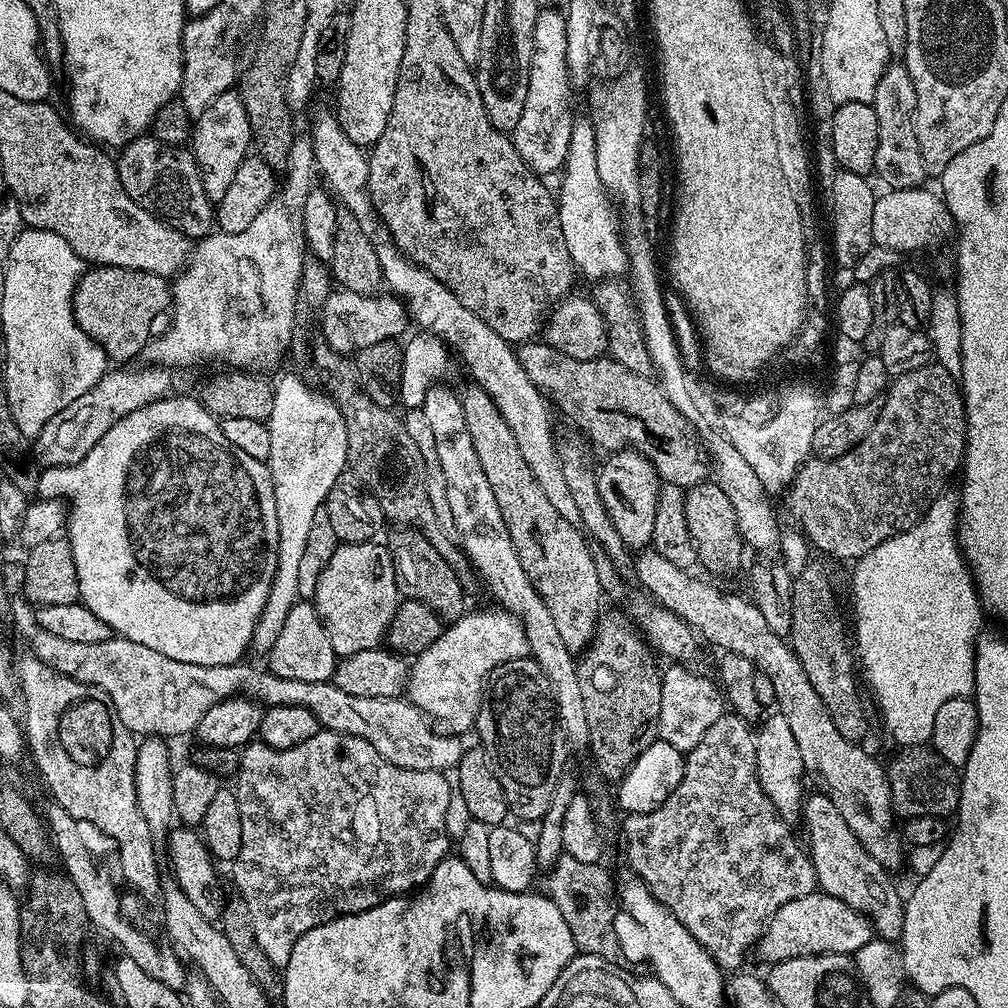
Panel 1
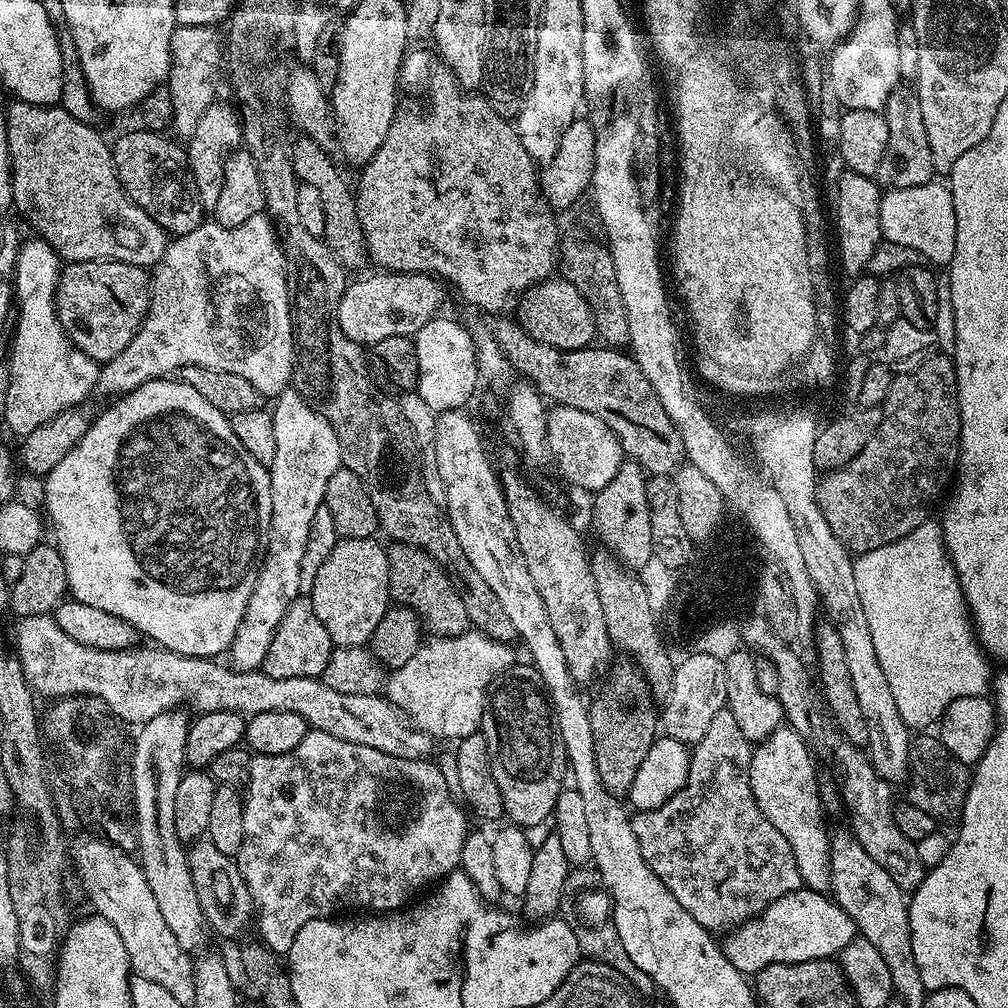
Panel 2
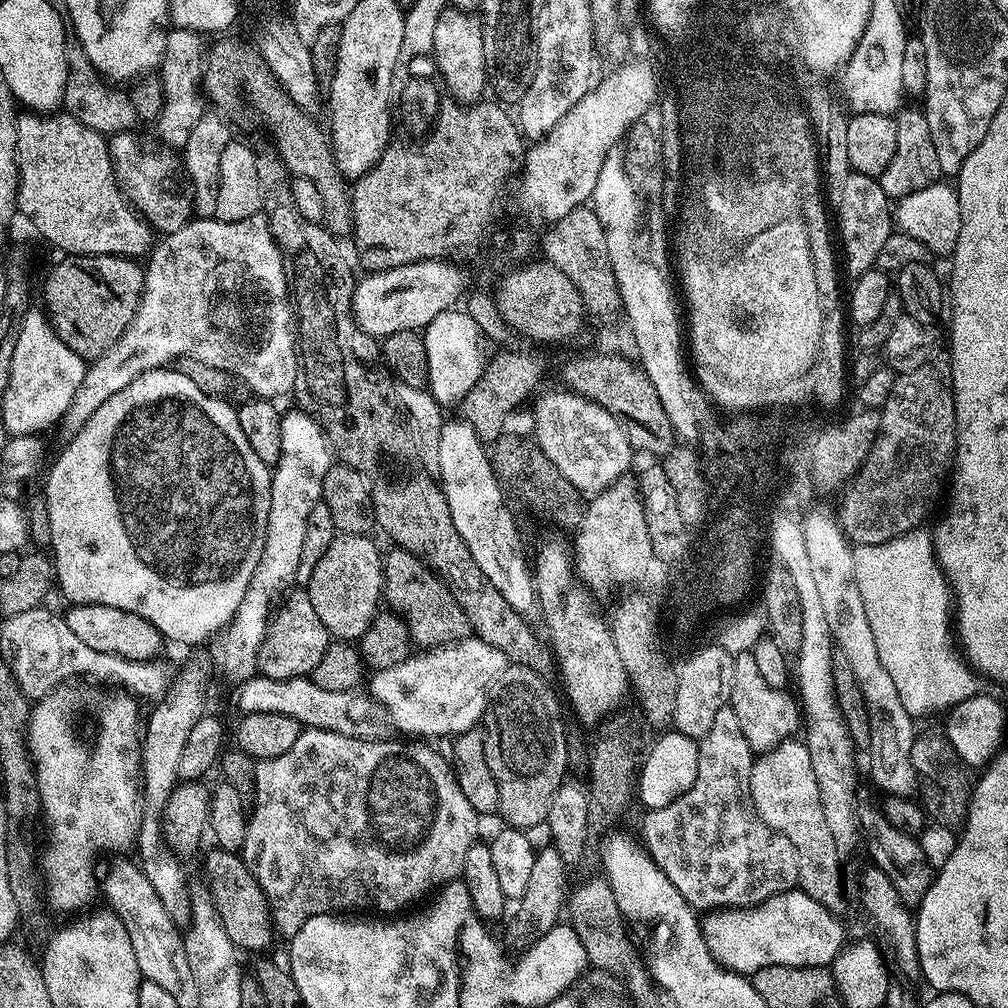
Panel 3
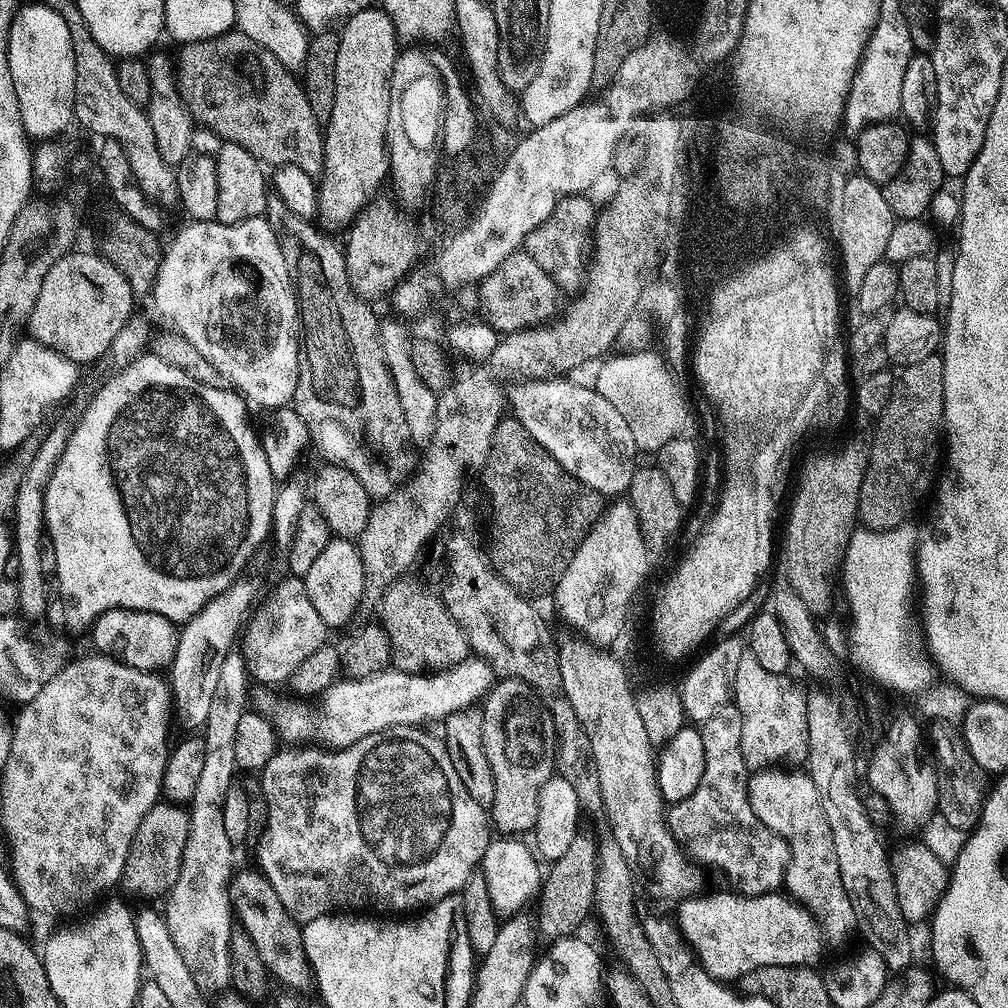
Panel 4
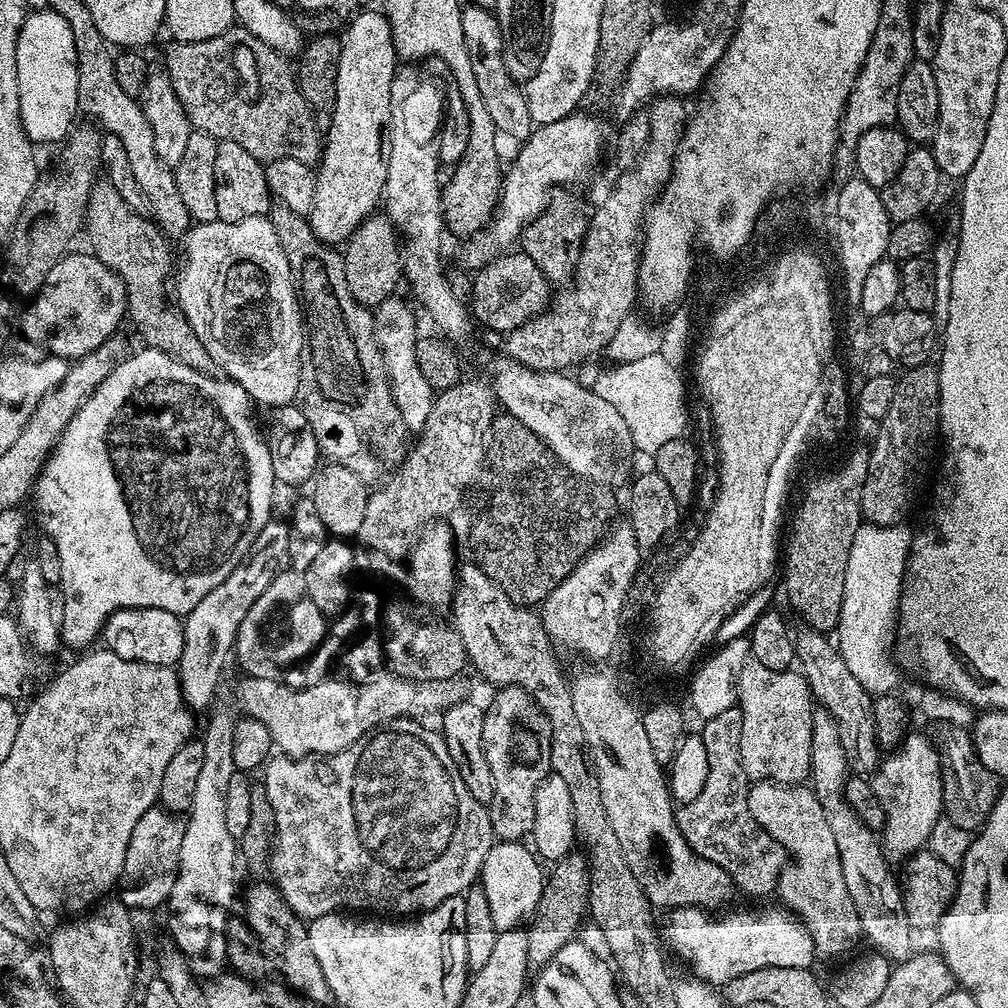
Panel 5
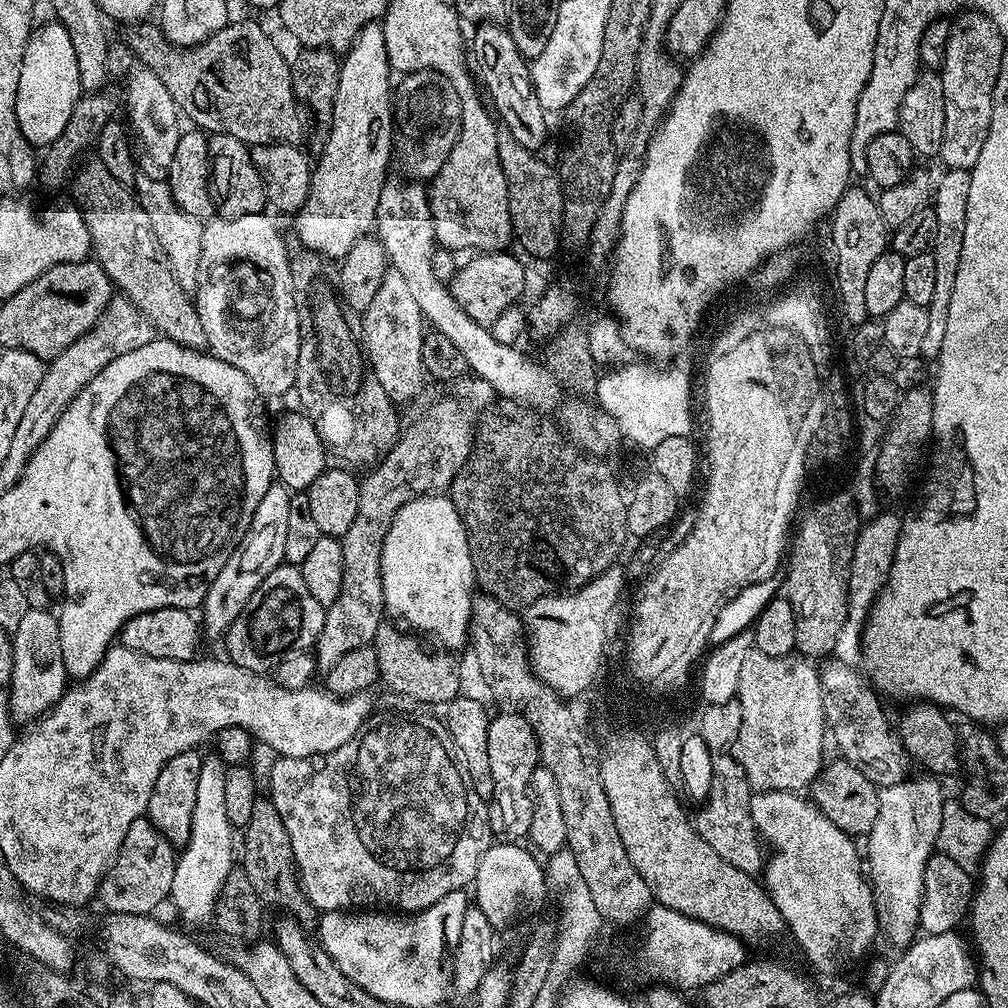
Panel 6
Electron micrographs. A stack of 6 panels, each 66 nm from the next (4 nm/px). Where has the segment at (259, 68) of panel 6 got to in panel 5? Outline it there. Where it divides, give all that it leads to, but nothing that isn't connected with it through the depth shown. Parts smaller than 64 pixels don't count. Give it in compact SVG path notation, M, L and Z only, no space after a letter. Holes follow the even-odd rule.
M237 24L214 38L168 44L162 66L195 131L208 133L218 142L238 142L261 162L292 158L308 167L319 163L320 130L281 53Z

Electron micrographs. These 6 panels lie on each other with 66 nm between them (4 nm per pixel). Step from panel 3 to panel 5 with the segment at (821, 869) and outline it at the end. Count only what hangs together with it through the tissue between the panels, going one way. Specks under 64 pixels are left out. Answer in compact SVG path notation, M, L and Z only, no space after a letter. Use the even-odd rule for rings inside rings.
M771 780L753 783L748 790L750 814L781 844L787 856L780 880L776 883L779 903L796 919L801 920L812 935L817 957L840 956L848 952L862 940L858 910L851 901L842 874L842 862L839 860L838 845L834 842L833 831L823 813L822 806L811 787L800 784L774 784Z

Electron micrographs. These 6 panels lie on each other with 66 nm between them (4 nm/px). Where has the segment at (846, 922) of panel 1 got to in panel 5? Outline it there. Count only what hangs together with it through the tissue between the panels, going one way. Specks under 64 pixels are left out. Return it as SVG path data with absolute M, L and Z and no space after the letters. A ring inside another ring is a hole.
M775 907L761 912L732 912L729 916L716 914L713 920L702 908L674 908L664 932L673 954L682 963L692 964L691 975L713 986L723 986L742 974L750 974L750 970L766 966L812 968L818 960L812 935L791 912Z

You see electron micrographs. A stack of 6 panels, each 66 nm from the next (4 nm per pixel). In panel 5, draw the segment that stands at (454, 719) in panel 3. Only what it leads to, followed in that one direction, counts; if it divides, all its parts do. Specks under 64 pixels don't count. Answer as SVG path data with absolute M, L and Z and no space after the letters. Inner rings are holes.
M381 674L365 684L329 678L310 688L291 688L280 678L244 676L241 681L240 704L248 711L245 713L270 730L273 745L285 756L333 756L381 726L399 721L399 716L424 718L420 716L427 712L440 714L469 695L460 678L420 684L417 680Z

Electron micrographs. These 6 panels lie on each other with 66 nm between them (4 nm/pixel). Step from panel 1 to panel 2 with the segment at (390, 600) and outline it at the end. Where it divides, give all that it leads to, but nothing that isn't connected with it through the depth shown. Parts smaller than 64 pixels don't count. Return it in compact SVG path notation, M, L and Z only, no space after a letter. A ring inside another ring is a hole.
M354 538L353 540L337 539L334 550L330 550L330 558L322 562L321 569L314 578L314 586L310 593L312 609L318 614L318 622L326 626L326 634L330 634L333 645L338 648L363 648L369 643L378 630L378 622L387 614L390 607L388 583L388 553L385 545L379 544L379 539Z

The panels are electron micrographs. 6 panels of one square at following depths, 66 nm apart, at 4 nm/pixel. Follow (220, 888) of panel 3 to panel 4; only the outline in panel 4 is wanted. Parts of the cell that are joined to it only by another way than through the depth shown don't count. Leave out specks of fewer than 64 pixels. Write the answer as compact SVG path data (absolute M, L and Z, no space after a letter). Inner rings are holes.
M259 870L233 871L228 881L228 901L232 904L235 923L254 944L254 950L258 950L258 958L262 958L269 977L273 981L281 980L288 990L300 990L296 988L304 988L307 984L309 987L313 979L308 960L304 957L301 925L289 916L282 902L278 902L278 894L274 894L274 886L270 886L264 873Z

